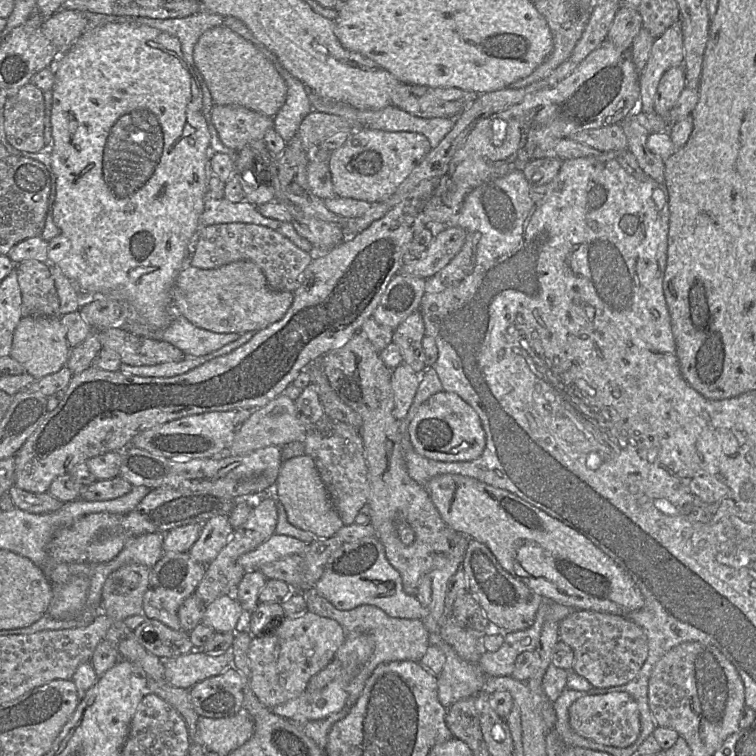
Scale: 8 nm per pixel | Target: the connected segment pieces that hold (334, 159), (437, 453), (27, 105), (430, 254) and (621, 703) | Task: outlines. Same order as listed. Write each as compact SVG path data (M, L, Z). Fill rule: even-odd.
M357 129L343 146L331 151L328 158L335 195L371 204L384 201L431 150L429 140L420 133Z
M440 391L418 409L409 425L409 438L414 450L438 461L472 461L481 456L486 435L476 411L455 392Z
M32 83L7 97L4 128L11 146L29 153L44 149L44 109L43 92Z
M451 226L442 230L420 258L402 265L400 273L428 279L457 255L465 240L466 232L461 227Z
M626 692L583 696L569 708L569 724L578 735L606 746L625 748L633 744L641 730L636 701Z

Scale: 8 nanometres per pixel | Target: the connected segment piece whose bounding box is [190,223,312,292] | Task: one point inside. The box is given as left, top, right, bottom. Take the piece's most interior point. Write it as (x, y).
(281, 261)

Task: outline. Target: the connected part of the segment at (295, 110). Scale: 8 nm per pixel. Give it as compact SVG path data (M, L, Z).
M261 45L261 51L274 64L287 85L284 105L273 117L275 131L288 143L297 133L304 118L313 110L306 86L292 76L279 63L278 59Z

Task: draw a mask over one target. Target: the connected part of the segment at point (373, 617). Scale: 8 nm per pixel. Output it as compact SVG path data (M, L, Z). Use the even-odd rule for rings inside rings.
M307 592L304 594L306 595L308 610L320 616L336 620L344 629L346 637L348 634L367 633L375 640L372 655L348 685L347 700L344 707L339 712L333 713L323 719L298 724L304 733L324 750L331 727L349 713L361 695L367 679L375 668L382 663L393 661L419 661L430 646L429 639L432 634L426 629L422 620L392 617L375 605L362 604L351 610L339 610L320 594L315 592Z

